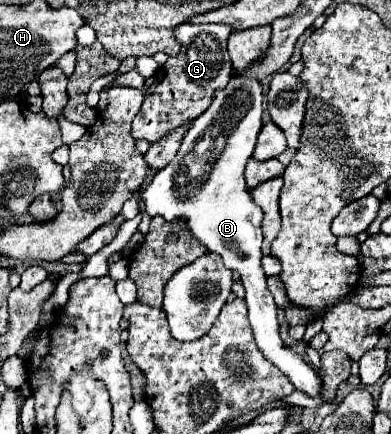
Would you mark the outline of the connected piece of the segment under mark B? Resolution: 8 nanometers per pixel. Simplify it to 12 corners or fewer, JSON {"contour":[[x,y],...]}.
{"contour":[[233,75],[141,193],[245,285],[257,347],[295,389],[317,373],[279,337],[245,185],[261,81]]}

